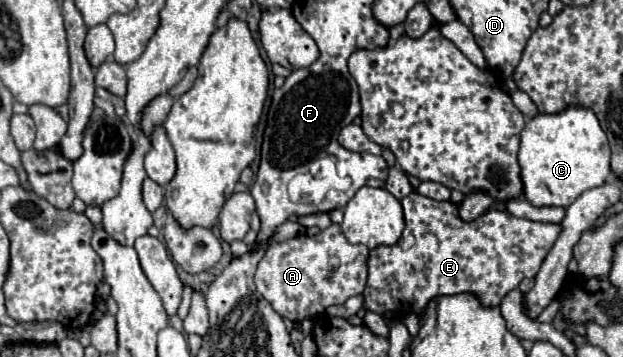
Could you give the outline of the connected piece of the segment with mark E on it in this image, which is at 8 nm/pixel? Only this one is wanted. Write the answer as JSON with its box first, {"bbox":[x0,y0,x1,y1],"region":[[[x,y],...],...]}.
{"bbox":[357,192,563,320],"region":[[[417,192],[401,200],[405,210],[402,238],[415,236],[415,244],[403,250],[399,242],[391,248],[375,248],[367,260],[369,276],[363,290],[365,304],[357,316],[375,312],[379,316],[391,312],[393,320],[403,320],[409,314],[423,316],[433,298],[453,294],[473,294],[481,306],[499,306],[503,296],[519,286],[523,278],[533,278],[547,252],[563,230],[561,224],[533,222],[517,218],[501,210],[487,210],[479,218],[465,222],[459,216],[459,206],[451,200],[439,202]]]}

